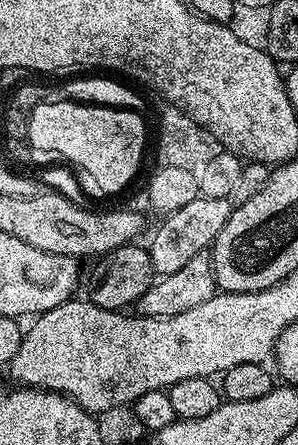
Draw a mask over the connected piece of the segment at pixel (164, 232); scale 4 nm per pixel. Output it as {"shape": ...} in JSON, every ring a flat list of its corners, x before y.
{"shape":[[197,197,195,200,185,204,184,207,177,208,172,214,166,215,163,222,155,230,155,235,151,238,149,253,151,263,156,275,162,276,178,272,184,264,189,264,193,256,210,251,211,246,217,240,217,232,225,228,233,209,230,198,205,198]]}

